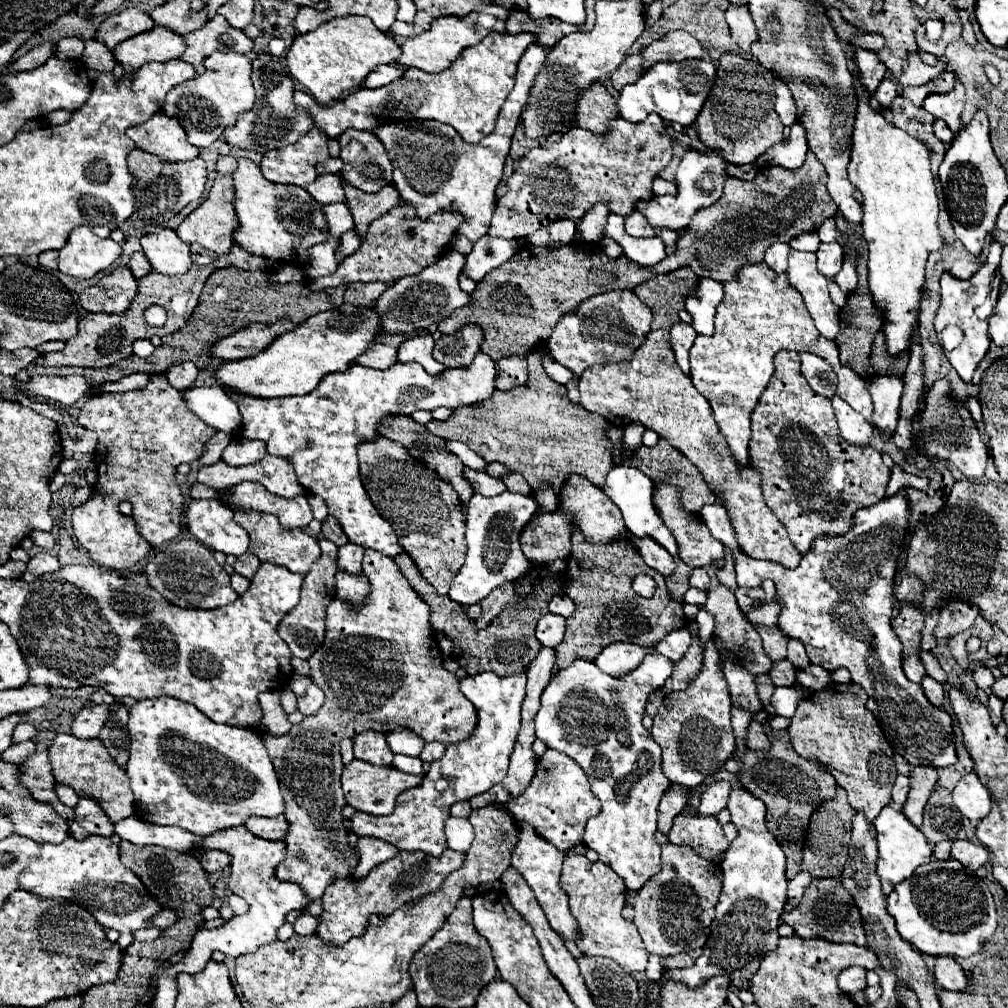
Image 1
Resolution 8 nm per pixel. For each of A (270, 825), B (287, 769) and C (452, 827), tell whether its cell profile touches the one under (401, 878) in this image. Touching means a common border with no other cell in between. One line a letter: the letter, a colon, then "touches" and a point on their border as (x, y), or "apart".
A: apart
B: touches (333, 881)
C: touches (455, 850)

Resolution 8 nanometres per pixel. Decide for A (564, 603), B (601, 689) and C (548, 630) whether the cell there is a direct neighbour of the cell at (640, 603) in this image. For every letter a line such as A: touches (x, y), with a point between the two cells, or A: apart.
A: touches (573, 603)
B: touches (575, 660)
C: touches (564, 633)

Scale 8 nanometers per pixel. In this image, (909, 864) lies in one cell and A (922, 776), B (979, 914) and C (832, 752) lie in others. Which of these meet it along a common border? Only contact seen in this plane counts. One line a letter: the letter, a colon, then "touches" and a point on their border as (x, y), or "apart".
A: touches (909, 819)
B: touches (908, 877)
C: touches (879, 812)

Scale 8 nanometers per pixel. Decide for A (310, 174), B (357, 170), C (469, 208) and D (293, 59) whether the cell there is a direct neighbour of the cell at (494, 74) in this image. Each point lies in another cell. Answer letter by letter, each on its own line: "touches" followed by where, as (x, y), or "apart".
A: touches (323, 130)
B: touches (355, 129)
C: touches (498, 113)
D: touches (333, 100)

